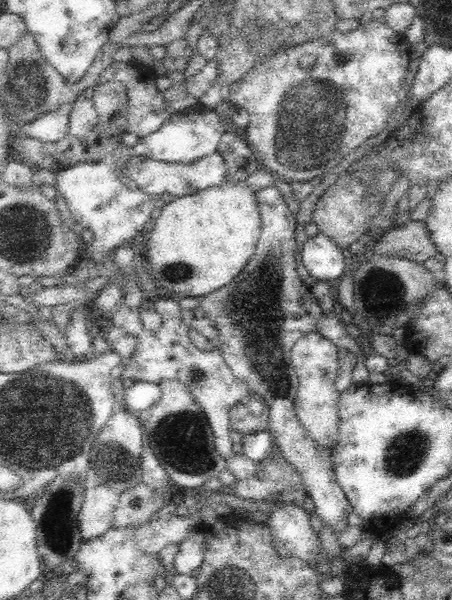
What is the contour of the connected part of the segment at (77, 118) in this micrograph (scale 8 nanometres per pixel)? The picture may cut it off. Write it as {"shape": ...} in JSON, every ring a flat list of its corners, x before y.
{"shape":[[88,87,76,103,72,103,72,113,70,113,70,137,84,137,98,125,98,113,94,109,94,91,96,87]]}

